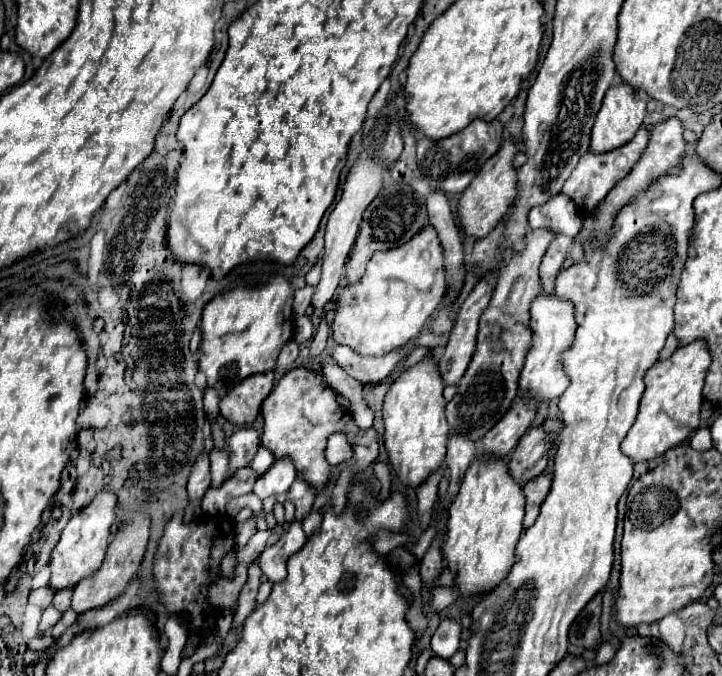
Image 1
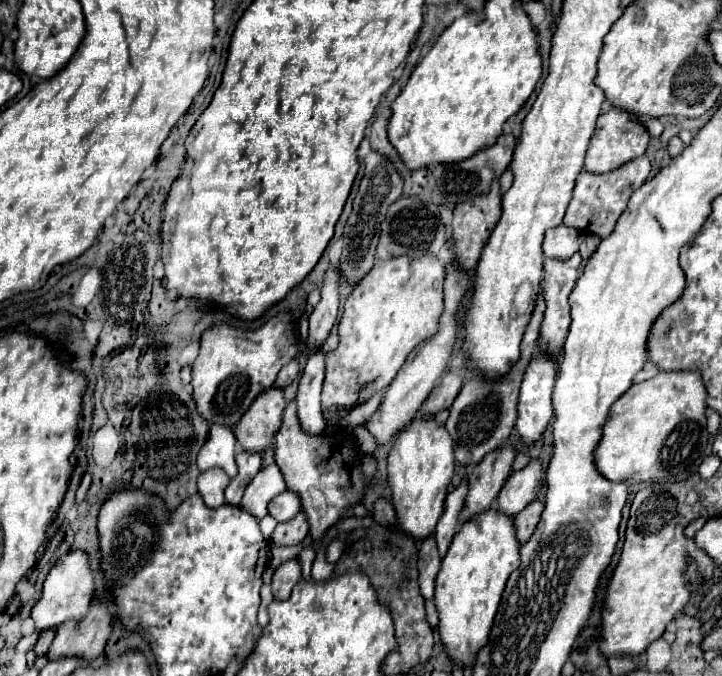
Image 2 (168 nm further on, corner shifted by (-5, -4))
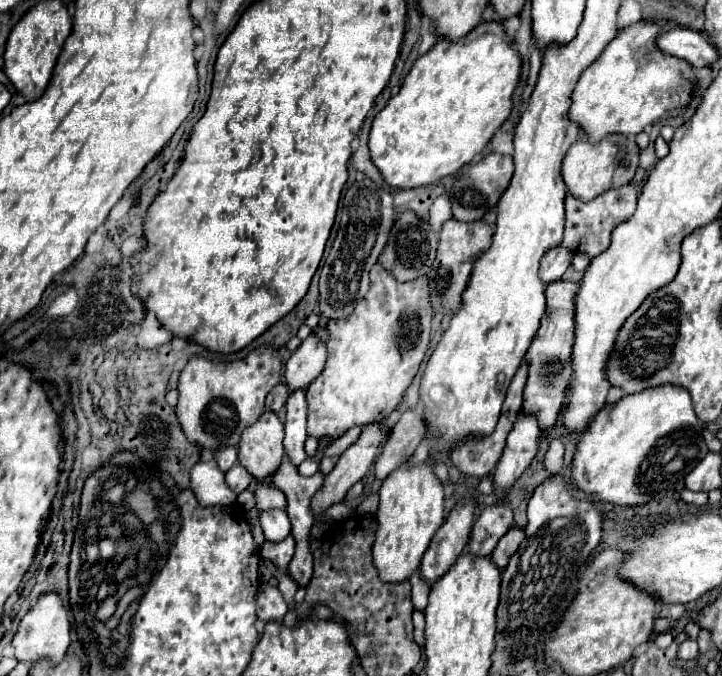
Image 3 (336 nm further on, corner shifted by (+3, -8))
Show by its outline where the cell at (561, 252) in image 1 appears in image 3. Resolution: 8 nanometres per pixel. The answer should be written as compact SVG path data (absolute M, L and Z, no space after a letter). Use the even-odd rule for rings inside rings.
M560 278L560 282L550 282L546 286L546 312L526 352L526 358L530 362L530 374L528 374L528 382L524 388L522 410L526 414L538 416L542 432L548 432L554 426L560 414L560 406L564 402L564 390L568 386L568 378L572 374L568 358L570 358L572 342L574 342L574 294L576 290L578 290L578 282L564 280L564 278Z

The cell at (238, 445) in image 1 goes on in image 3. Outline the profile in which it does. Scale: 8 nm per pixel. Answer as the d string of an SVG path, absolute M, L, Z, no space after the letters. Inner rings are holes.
M236 464L226 472L226 484L234 494L244 492L252 482L252 474L248 474L248 470L244 470L244 466Z

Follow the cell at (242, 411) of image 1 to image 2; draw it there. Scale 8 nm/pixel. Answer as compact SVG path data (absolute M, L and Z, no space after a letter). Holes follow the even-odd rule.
M272 388L260 394L260 398L248 408L248 414L240 420L240 426L236 426L234 434L238 446L246 452L264 454L274 444L274 436L282 426L284 408L286 400L282 390Z

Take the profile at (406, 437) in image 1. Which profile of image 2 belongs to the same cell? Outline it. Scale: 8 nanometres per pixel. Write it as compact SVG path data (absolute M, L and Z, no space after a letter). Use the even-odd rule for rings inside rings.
M414 418L412 424L396 436L388 456L388 486L392 490L392 506L398 526L412 538L424 540L434 534L434 528L444 512L448 484L454 476L454 444L444 426L436 426L434 418Z

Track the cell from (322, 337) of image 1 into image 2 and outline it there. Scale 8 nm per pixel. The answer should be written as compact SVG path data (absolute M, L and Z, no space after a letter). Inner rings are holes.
M316 352L308 358L302 378L298 382L296 406L298 406L298 422L304 432L320 436L326 428L322 410L320 410L320 392L324 382L324 352Z

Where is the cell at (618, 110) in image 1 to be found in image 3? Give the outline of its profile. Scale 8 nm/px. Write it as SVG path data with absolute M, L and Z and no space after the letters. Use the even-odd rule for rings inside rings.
M582 134L578 138L578 142L572 144L572 148L568 150L568 154L564 158L562 176L568 186L568 192L574 194L576 198L588 202L608 188L618 188L618 186L630 182L634 178L636 166L638 166L638 154L632 154L630 150L626 150L626 146L612 144L610 140L600 140L598 144L592 144L588 140L588 136Z

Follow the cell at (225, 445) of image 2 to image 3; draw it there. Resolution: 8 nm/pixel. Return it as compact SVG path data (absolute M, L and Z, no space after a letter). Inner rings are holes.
M232 446L218 448L218 450L214 450L214 452L212 452L212 458L216 460L218 468L220 468L222 472L226 472L230 466L234 466L234 464L236 464L236 448L232 448Z

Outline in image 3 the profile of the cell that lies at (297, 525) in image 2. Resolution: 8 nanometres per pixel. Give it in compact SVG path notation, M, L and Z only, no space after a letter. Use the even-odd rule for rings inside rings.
M288 536L284 538L282 542L264 542L262 548L260 548L260 556L264 560L272 560L280 570L286 570L288 568L288 562L292 560L292 554L294 554L294 538Z

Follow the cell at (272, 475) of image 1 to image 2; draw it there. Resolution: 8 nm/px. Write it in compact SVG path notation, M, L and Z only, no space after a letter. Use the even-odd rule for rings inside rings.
M290 490L278 494L278 496L268 504L268 514L270 514L276 522L288 522L288 520L292 520L298 512L300 512L300 500L298 500L296 494L292 494Z

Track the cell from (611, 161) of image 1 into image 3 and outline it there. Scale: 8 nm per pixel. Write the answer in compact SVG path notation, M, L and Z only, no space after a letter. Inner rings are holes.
M628 182L618 190L606 190L604 194L600 194L600 198L592 198L592 202L580 202L580 198L572 198L572 194L568 194L562 244L572 252L584 252L590 258L598 256L610 246L612 228L622 220L630 218L630 214L636 210L636 198L638 198L638 190L634 182Z

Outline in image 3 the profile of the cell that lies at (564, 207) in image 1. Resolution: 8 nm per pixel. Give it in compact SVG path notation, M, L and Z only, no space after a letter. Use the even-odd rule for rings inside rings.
M556 246L550 252L546 252L542 258L542 266L540 266L542 282L546 284L546 282L554 282L562 278L566 268L572 264L572 256L574 254L570 250L564 250L562 246Z

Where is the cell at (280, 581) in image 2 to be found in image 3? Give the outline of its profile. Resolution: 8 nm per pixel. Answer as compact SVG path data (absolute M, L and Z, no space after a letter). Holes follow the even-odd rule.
M262 584L260 590L258 590L258 596L256 596L256 616L258 616L258 620L262 620L262 622L270 622L270 620L282 622L286 612L288 612L288 604L282 598L282 592L278 588Z

